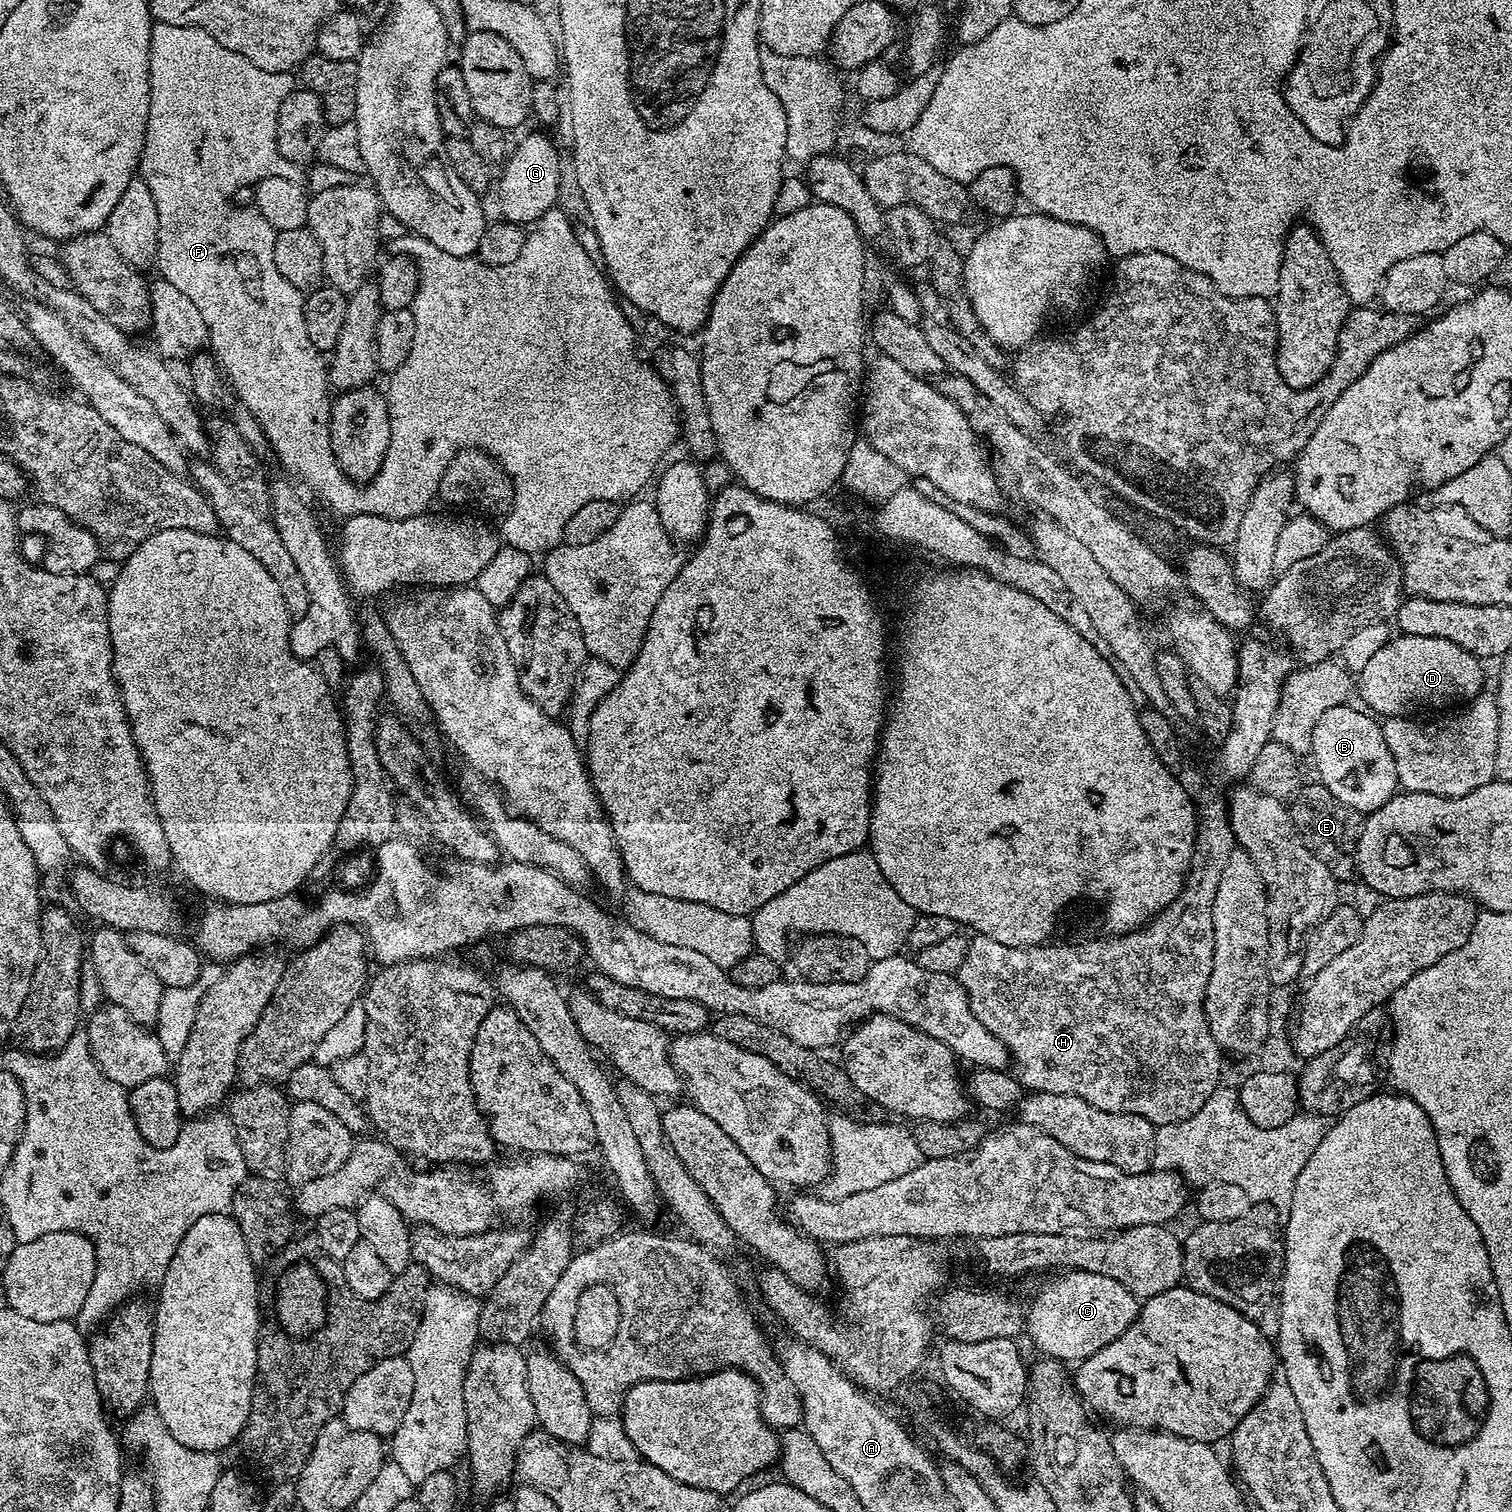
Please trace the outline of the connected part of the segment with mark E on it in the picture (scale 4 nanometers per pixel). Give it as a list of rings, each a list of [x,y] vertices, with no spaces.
[[[1305,783],[1290,801],[1292,821],[1302,842],[1337,881],[1344,882],[1356,872],[1356,839],[1360,836],[1361,813],[1338,802],[1326,785]]]

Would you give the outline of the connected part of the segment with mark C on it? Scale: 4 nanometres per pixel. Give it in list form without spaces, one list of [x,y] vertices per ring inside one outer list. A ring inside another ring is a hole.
[[[1065,1271],[1061,1280],[1056,1280],[1052,1288],[1044,1288],[1026,1308],[1026,1336],[1032,1339],[1034,1347],[1045,1357],[1061,1362],[1079,1362],[1087,1356],[1094,1355],[1102,1346],[1106,1346],[1121,1336],[1136,1321],[1141,1301],[1136,1299],[1122,1282],[1114,1282],[1114,1278],[1106,1278],[1106,1274],[1090,1274],[1089,1272]]]

